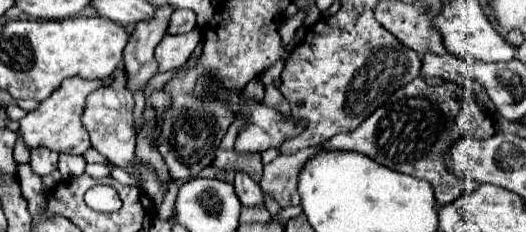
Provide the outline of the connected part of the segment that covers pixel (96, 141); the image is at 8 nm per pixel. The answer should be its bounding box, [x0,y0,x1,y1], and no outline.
[81,66,165,206]

